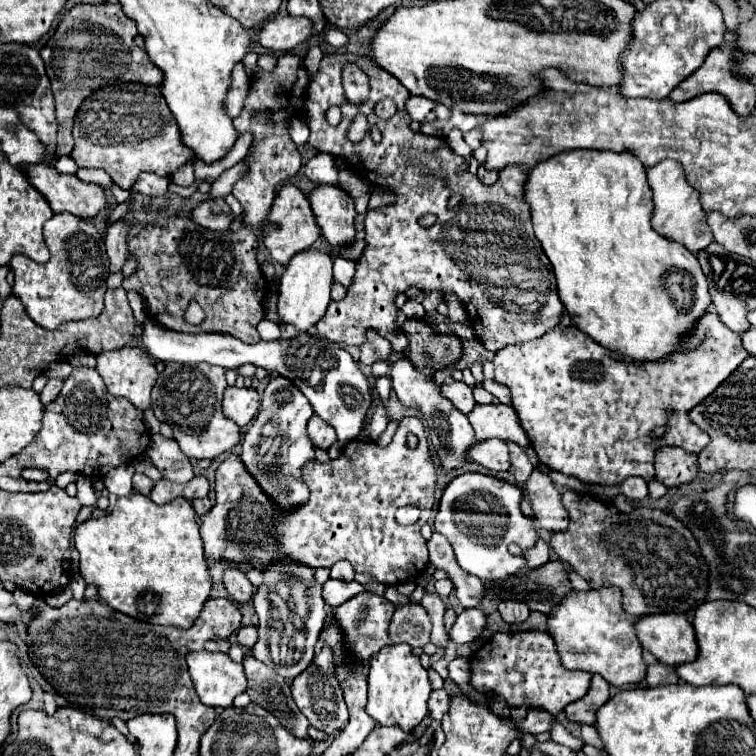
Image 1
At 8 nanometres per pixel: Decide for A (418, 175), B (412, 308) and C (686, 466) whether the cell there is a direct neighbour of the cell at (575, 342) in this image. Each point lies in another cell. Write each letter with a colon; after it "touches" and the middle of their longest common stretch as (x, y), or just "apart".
A: touches (527, 340)
B: apart
C: touches (669, 445)

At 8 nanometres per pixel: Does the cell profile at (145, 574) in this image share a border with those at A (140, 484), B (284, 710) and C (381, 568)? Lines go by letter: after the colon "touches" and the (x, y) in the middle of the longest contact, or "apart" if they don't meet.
A: touches (140, 493)
B: apart
C: touches (201, 541)

